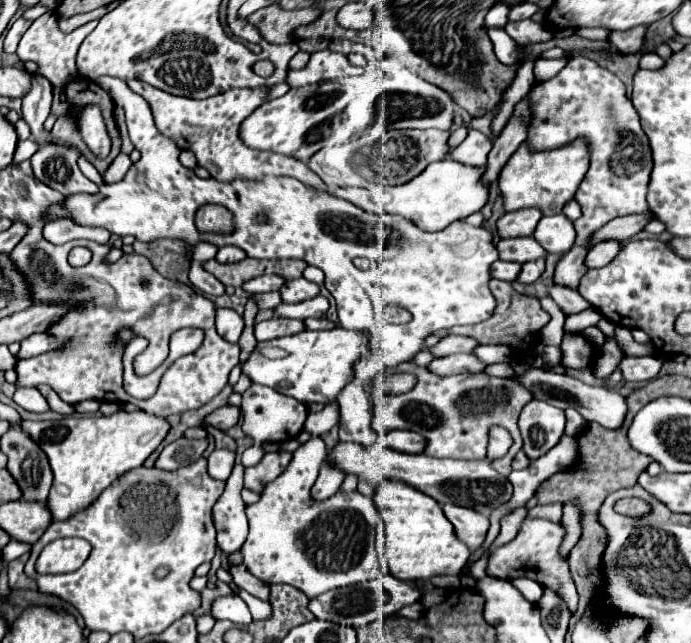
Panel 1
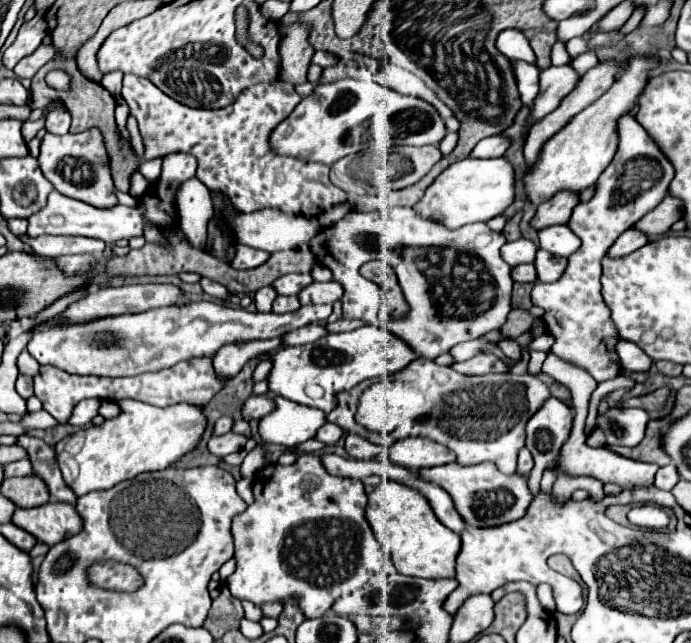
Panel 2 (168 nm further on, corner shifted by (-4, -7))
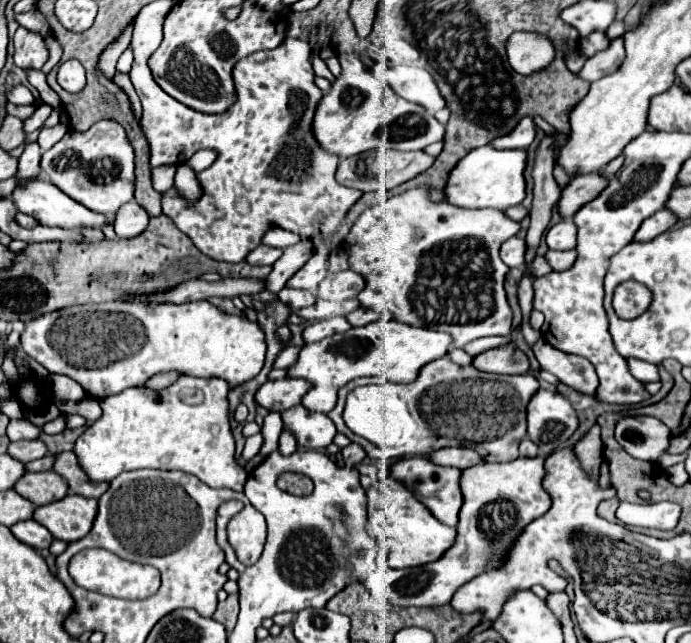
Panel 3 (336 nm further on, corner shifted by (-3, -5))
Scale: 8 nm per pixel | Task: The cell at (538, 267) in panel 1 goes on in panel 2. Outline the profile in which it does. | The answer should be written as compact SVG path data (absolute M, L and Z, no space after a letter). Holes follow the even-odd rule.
M538 249L534 263L536 263L536 269L538 269L538 281L552 283L552 281L558 281L562 277L562 273L566 271L568 259L562 259L562 257L550 255L544 249Z

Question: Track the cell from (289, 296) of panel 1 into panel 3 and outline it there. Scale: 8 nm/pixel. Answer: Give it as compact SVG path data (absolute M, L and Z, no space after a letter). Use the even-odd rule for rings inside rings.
M347 269L323 279L315 291L315 297L327 301L345 301L357 297L361 289L363 289L363 279Z

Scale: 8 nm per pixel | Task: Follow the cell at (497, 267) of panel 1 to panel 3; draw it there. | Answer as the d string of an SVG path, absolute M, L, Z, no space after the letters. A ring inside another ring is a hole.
M537 255L527 269L529 269L529 273L531 273L533 277L541 277L541 275L547 275L547 273L551 271L551 269L549 269L549 263L545 261L543 255Z

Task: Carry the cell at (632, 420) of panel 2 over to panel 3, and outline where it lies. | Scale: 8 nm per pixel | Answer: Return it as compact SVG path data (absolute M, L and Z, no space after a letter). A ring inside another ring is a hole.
M649 415L621 417L615 427L615 439L635 459L657 461L667 445L671 431L659 419Z

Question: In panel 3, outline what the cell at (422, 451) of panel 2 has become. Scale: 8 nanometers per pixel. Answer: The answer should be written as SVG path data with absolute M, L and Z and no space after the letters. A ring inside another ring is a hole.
M445 447L445 449L431 451L429 459L435 465L449 465L449 467L457 467L457 469L465 469L469 465L481 463L481 457L477 457L477 453L473 453L473 449L461 449L461 447Z

